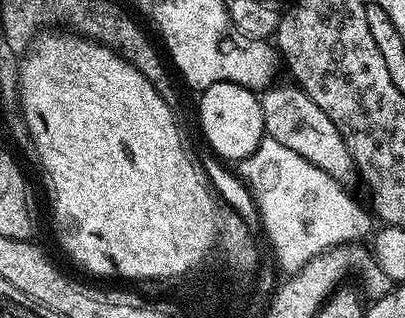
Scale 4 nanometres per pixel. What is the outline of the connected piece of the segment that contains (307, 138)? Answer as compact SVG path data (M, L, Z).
M276 82L262 92L259 104L266 138L281 141L285 149L293 149L293 153L305 157L305 161L317 165L317 169L329 173L329 177L341 184L351 185L351 182L356 182L353 157L333 121L325 117L325 109L314 103L294 82L286 82Z

